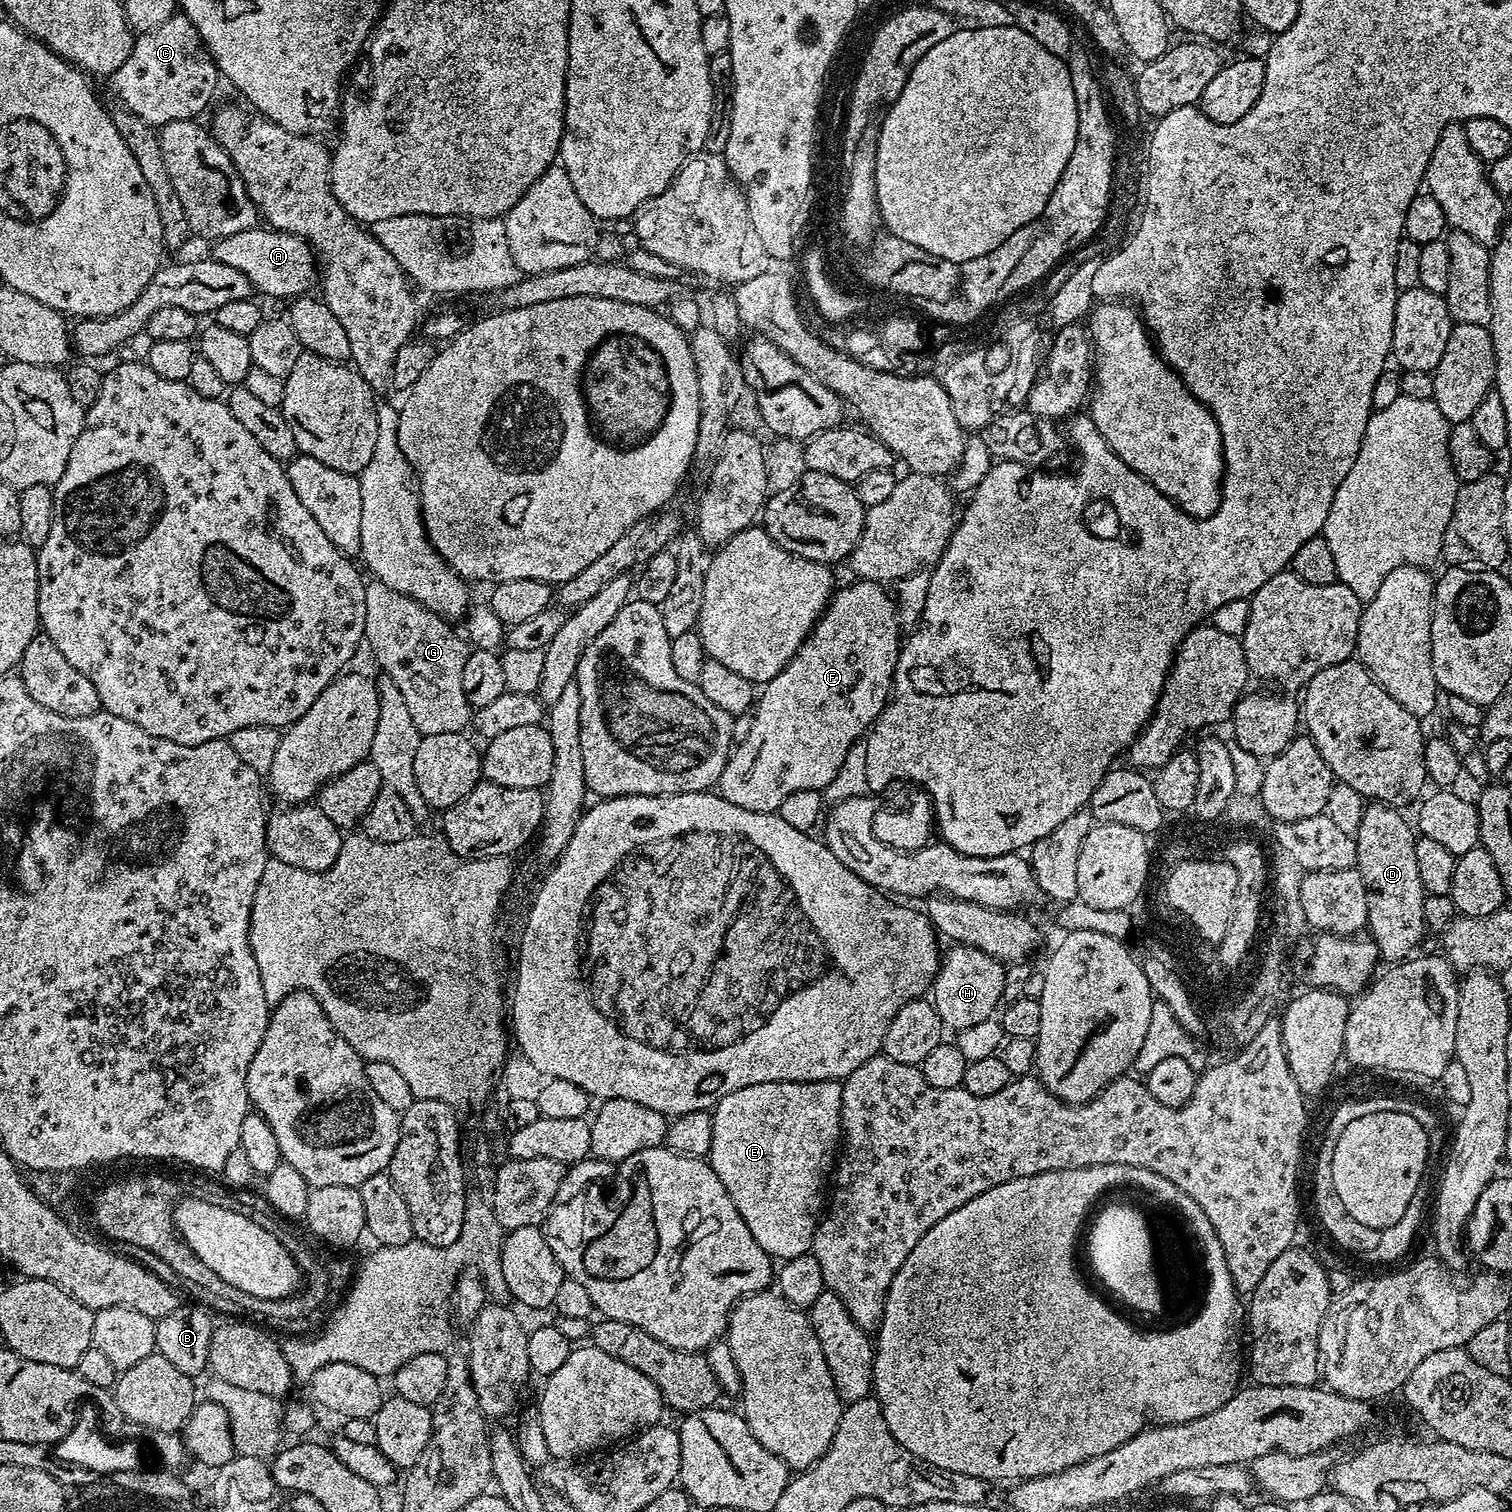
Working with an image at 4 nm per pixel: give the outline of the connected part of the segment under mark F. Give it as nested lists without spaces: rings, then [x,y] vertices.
[[[857,578],[851,582],[853,584],[848,584],[845,588],[837,587],[833,591],[828,607],[825,608],[820,619],[813,626],[812,633],[804,639],[802,646],[794,654],[794,658],[773,680],[763,685],[754,704],[754,726],[750,729],[750,734],[746,734],[746,742],[736,744],[733,747],[732,754],[720,775],[718,794],[722,798],[726,798],[726,802],[734,802],[734,806],[742,806],[742,810],[779,813],[782,802],[785,798],[790,798],[790,794],[806,790],[823,790],[827,784],[834,782],[834,774],[838,774],[838,769],[842,766],[842,761],[846,758],[850,746],[858,743],[882,714],[885,704],[888,703],[888,697],[892,695],[892,675],[896,669],[896,659],[902,643],[902,625],[898,615],[898,605],[893,593],[889,589],[887,592],[884,589],[887,587],[883,583]]]

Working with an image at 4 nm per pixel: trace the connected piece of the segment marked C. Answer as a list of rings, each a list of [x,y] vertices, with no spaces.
[[[183,14],[170,17],[158,30],[141,32],[132,41],[132,53],[118,70],[112,73],[110,83],[116,91],[116,96],[123,107],[129,108],[142,118],[142,122],[159,126],[170,122],[182,122],[183,120],[196,120],[199,112],[212,100],[216,92],[216,80],[218,81],[218,69],[216,59],[208,52],[194,22]]]

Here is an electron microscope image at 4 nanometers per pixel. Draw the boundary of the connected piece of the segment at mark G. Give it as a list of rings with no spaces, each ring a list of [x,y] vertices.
[[[374,578],[367,581],[365,590],[366,612],[372,616],[376,660],[381,666],[380,670],[402,691],[402,698],[405,699],[414,726],[418,727],[423,736],[464,732],[472,717],[471,704],[462,690],[462,673],[471,652],[467,639],[460,632],[459,635],[452,630],[453,625],[444,617],[434,614],[416,600],[390,590],[381,580]]]

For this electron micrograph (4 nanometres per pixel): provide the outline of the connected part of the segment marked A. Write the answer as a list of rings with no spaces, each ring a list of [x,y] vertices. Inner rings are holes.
[[[257,226],[250,230],[242,230],[242,234],[230,234],[230,238],[222,238],[211,245],[211,259],[226,262],[226,266],[234,266],[234,270],[242,270],[246,278],[250,278],[253,289],[257,293],[265,292],[268,296],[288,296],[295,298],[309,291],[312,283],[318,280],[318,257],[312,248],[300,236],[289,232],[278,232],[267,226]]]

